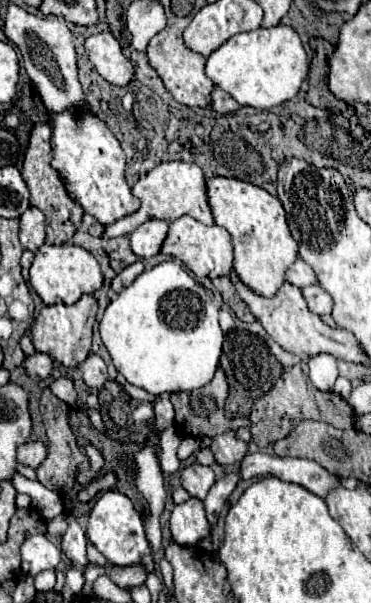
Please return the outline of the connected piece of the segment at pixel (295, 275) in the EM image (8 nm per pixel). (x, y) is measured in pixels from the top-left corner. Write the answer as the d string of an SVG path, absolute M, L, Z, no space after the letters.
M300 258L290 266L290 270L286 272L286 280L292 284L292 286L312 286L312 284L318 284L318 278L312 270L312 266L308 266L306 262L302 262Z

